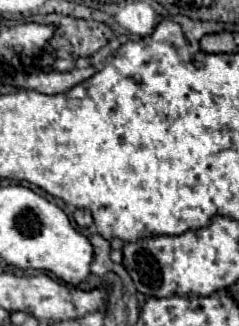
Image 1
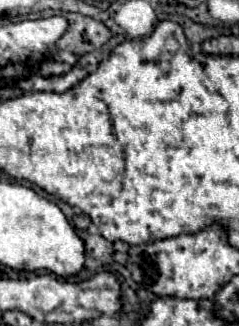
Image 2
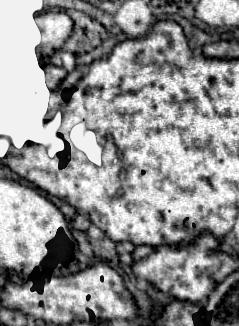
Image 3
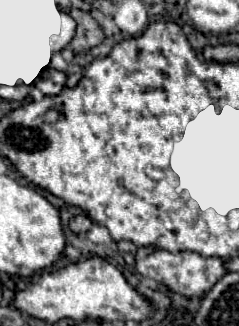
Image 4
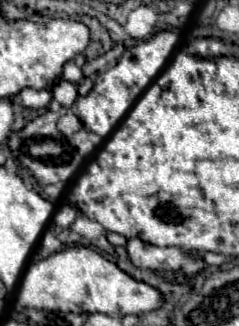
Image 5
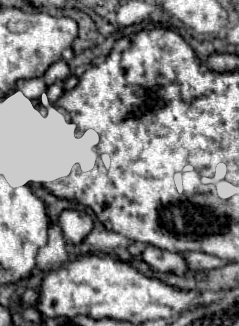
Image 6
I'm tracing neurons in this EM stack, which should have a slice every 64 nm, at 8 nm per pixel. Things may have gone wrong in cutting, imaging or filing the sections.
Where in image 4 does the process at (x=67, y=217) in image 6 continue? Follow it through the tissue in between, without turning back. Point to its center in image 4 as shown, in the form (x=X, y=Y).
(x=79, y=224)

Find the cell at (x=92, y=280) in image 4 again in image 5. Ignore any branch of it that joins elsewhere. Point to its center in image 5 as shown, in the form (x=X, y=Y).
(x=77, y=280)

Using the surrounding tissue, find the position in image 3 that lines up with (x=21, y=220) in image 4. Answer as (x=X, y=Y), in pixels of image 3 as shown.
(x=21, y=220)

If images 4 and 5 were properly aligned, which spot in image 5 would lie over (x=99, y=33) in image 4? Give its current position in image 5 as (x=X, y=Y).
(x=110, y=39)

